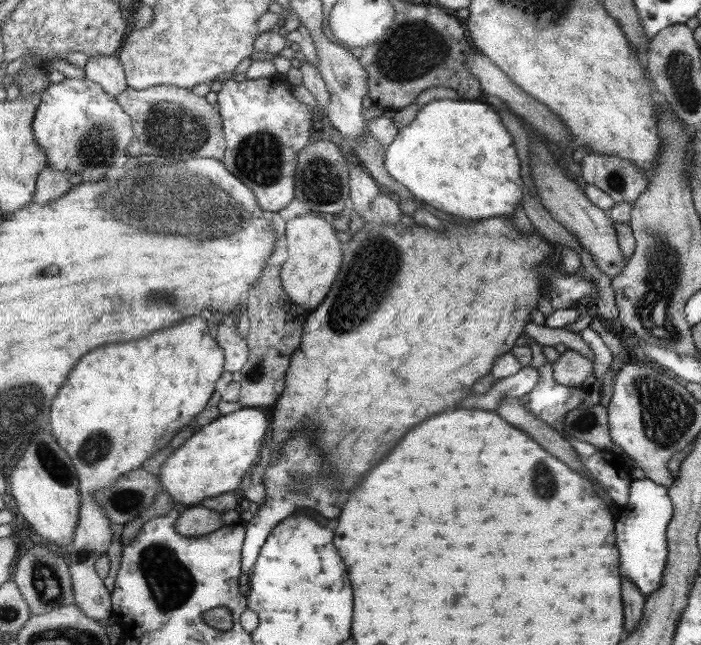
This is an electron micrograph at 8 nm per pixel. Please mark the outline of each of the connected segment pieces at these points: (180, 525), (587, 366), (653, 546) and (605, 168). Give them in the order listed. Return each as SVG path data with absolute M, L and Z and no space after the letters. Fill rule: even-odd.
M202 505L181 509L174 524L176 531L187 537L204 536L222 526L225 526L225 523L221 513Z
M569 349L556 359L554 366L556 381L570 388L581 385L594 372L592 360Z
M634 479L628 504L619 507L616 522L616 542L620 542L620 558L624 558L624 576L628 576L638 590L648 595L663 582L666 558L668 558L667 529L674 516L674 503L670 492L652 479Z
M589 151L579 163L582 178L587 184L606 191L615 203L633 204L650 185L644 172L636 168L628 158L604 156L604 154Z

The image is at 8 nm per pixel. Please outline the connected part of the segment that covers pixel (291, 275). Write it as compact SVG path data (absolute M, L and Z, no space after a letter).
M313 212L288 220L285 235L288 259L280 270L283 289L292 302L304 306L306 310L314 310L322 300L326 300L326 294L336 280L338 268L342 266L340 242L334 234L334 228L324 220L324 216Z

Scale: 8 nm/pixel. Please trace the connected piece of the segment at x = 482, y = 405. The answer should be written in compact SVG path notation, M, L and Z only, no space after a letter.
M522 367L512 376L497 381L491 389L482 395L474 395L462 399L462 406L480 410L497 410L504 398L521 398L532 392L540 382L540 370L534 367Z

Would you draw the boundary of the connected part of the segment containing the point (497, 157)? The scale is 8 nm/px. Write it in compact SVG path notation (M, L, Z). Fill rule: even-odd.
M434 100L425 104L414 121L399 130L396 138L386 147L384 161L388 174L406 186L416 198L436 210L470 220L510 216L526 193L512 136L500 122L500 116L480 100Z

